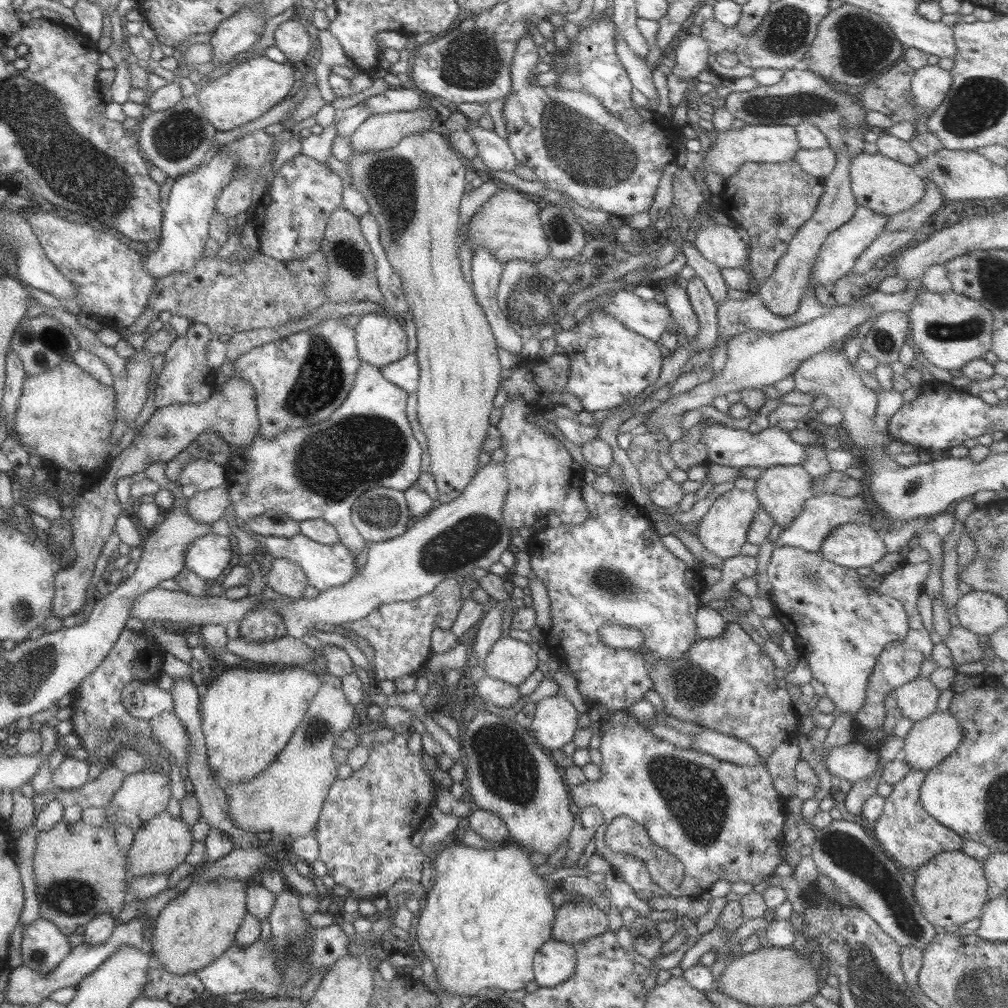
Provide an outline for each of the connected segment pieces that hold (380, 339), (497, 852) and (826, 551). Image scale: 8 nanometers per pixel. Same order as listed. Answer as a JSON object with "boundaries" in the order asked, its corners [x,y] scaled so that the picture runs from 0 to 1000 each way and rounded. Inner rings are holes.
{"boundaries":[[[[382,307],[356,313],[350,329],[356,357],[369,364],[378,365],[404,351],[400,324],[395,314]]],[[[460,837],[449,838],[439,841],[436,847],[432,849],[432,853],[428,855],[430,865],[432,865],[432,873],[428,879],[422,882],[422,898],[418,905],[412,909],[412,935],[416,938],[418,944],[432,961],[432,969],[434,970],[436,980],[443,983],[448,988],[456,990],[465,990],[473,987],[473,983],[479,981],[494,981],[501,984],[509,984],[511,982],[520,981],[520,979],[529,973],[528,952],[537,937],[546,932],[546,921],[549,909],[551,907],[551,899],[545,892],[545,887],[550,882],[555,882],[555,877],[548,878],[543,876],[537,868],[531,867],[531,860],[527,857],[523,845],[519,845],[515,839],[497,839],[493,841],[472,841]]],[[[845,519],[822,528],[812,548],[817,556],[840,564],[864,563],[879,550],[870,523]]]]}

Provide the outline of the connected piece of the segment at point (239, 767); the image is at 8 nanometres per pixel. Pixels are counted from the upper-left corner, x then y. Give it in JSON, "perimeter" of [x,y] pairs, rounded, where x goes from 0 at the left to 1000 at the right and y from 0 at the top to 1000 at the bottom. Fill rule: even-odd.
{"perimeter":[[[238,660],[223,663],[209,677],[199,678],[199,724],[205,758],[211,769],[227,778],[240,778],[251,770],[256,770],[275,751],[295,722],[316,683],[316,677],[316,673],[307,662],[282,662],[280,666],[269,667],[265,664],[245,665],[242,660]]]}

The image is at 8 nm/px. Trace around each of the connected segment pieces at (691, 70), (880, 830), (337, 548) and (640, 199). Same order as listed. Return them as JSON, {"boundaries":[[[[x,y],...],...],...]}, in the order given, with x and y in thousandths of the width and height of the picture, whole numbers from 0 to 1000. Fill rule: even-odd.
{"boundaries":[[[[684,34],[682,38],[678,38],[672,43],[670,50],[671,63],[666,67],[668,74],[677,77],[689,78],[691,74],[699,69],[701,64],[701,46],[699,40],[694,36]]],[[[904,764],[886,779],[884,787],[877,792],[874,807],[863,817],[866,823],[865,830],[878,843],[877,848],[896,861],[909,862],[929,847],[951,844],[955,838],[955,832],[952,829],[932,817],[914,802],[911,787],[916,771],[916,765]]],[[[250,530],[249,534],[252,535],[255,540],[263,544],[271,555],[281,554],[282,556],[287,556],[295,560],[302,569],[305,580],[311,581],[311,583],[316,587],[324,585],[324,583],[336,581],[336,579],[342,579],[346,575],[349,575],[356,567],[351,562],[352,553],[349,552],[347,546],[344,546],[344,544],[340,543],[340,540],[336,538],[328,541],[314,540],[299,530],[289,532],[287,535],[269,532],[257,533],[253,530]]],[[[523,32],[520,38],[517,38],[511,46],[511,51],[506,63],[506,92],[502,94],[501,102],[497,108],[496,113],[499,113],[498,121],[500,122],[503,135],[501,139],[505,150],[508,152],[510,159],[517,165],[522,165],[529,170],[531,177],[535,180],[542,188],[551,188],[555,192],[560,193],[563,197],[568,198],[570,202],[586,208],[596,208],[603,213],[608,212],[617,216],[619,219],[623,218],[628,212],[634,212],[642,208],[650,192],[650,187],[652,187],[652,181],[657,174],[662,163],[669,161],[672,152],[672,145],[674,145],[676,137],[676,128],[678,125],[673,125],[667,122],[665,116],[659,117],[654,113],[649,113],[648,120],[642,121],[640,119],[634,120],[630,124],[620,123],[614,118],[610,118],[602,108],[600,108],[588,95],[582,94],[580,91],[569,91],[568,89],[558,89],[553,85],[547,86],[535,86],[532,85],[528,79],[529,75],[532,75],[534,71],[531,69],[531,64],[534,63],[532,46],[528,42],[527,35]]]]}

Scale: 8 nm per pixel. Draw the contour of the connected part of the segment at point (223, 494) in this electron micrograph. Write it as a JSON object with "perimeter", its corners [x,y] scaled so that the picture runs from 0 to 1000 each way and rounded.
{"perimeter":[[[221,479],[207,486],[193,488],[185,496],[184,507],[194,520],[208,522],[211,518],[222,515],[223,506],[227,502],[226,482]]]}

